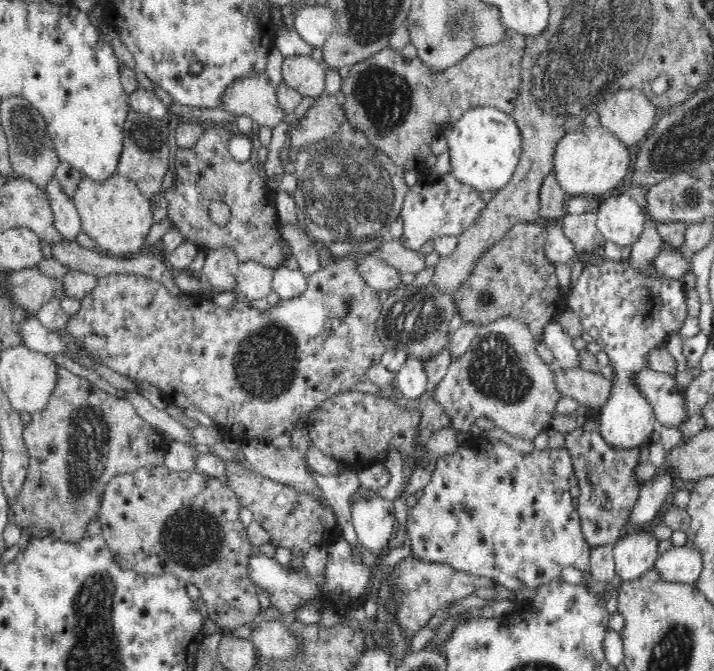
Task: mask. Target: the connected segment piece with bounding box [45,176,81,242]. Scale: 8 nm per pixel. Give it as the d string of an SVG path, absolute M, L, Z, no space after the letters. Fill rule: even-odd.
M55 176L45 184L45 192L47 192L46 195L54 213L56 231L64 237L64 242L75 241L81 230L81 218L73 199L62 191Z

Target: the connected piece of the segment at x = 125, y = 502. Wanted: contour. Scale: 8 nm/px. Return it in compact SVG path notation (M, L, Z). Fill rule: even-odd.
M156 465L151 468L136 469L134 472L120 473L113 476L104 487L104 496L98 508L97 520L101 522L100 536L108 548L112 551L116 562L124 569L148 574L172 573L183 580L186 584L192 583L200 590L200 594L207 606L209 618L211 618L222 630L234 630L238 626L243 626L251 620L256 620L256 615L260 612L259 592L256 592L256 585L251 581L248 574L248 562L251 556L257 551L248 538L246 527L240 521L239 511L241 510L238 498L233 490L228 487L226 482L221 478L214 478L197 470L192 471L173 471L165 465Z

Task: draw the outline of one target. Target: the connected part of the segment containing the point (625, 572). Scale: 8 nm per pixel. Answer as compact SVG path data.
M648 528L623 533L613 544L616 575L620 576L622 582L637 579L655 566L658 543Z

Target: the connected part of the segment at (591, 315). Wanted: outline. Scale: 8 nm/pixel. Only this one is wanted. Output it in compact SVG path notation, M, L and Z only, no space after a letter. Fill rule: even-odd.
M626 258L620 262L606 259L598 265L586 263L578 281L569 292L568 302L561 303L579 316L583 330L588 332L600 345L601 350L606 352L610 364L614 367L613 390L598 416L601 436L612 449L640 448L647 443L650 434L658 427L652 406L638 391L634 376L640 370L650 370L647 364L647 355L650 350L666 346L669 336L680 334L681 326L687 316L684 292L681 280L668 280L668 278L659 276L653 264L650 268L646 268L644 274L641 274L630 266Z

